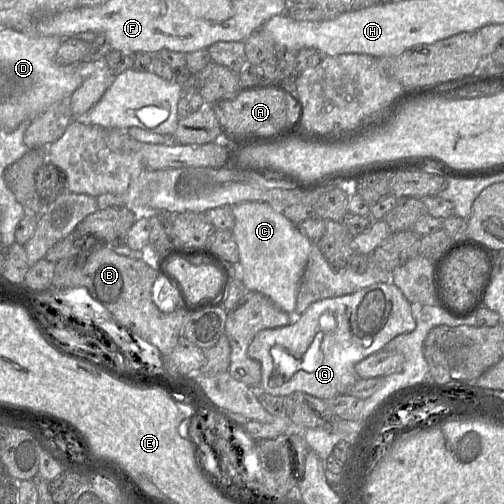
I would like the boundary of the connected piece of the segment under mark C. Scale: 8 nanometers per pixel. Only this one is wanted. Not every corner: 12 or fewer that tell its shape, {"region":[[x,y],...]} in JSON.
{"region":[[264,202],[231,206],[238,272],[294,315],[313,243]]}

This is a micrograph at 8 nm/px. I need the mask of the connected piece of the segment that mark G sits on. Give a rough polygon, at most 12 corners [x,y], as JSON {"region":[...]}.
{"region":[[391,281],[260,331],[258,392],[346,394],[414,331]]}

